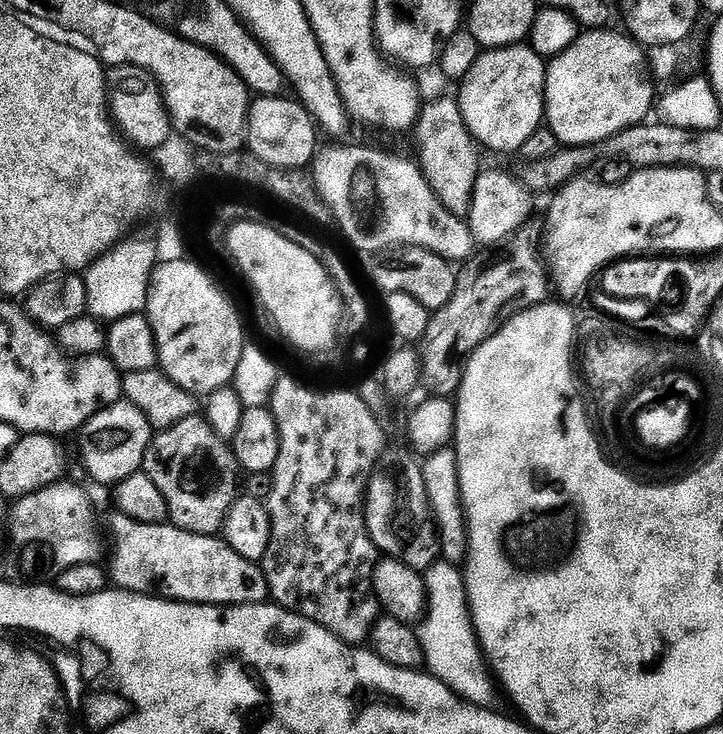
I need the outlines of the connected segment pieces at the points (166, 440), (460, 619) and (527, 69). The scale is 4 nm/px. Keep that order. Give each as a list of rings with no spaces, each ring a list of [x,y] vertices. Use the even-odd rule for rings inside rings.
[[[199,415],[186,418],[186,422],[178,422],[178,426],[174,426],[165,432],[156,432],[152,437],[152,441],[148,443],[148,449],[144,455],[142,471],[150,478],[150,482],[154,482],[154,486],[158,486],[158,490],[162,490],[162,498],[166,498],[166,506],[168,507],[168,520],[175,524],[177,528],[181,528],[187,532],[197,532],[200,536],[216,536],[217,533],[223,529],[224,520],[228,516],[228,511],[232,509],[236,497],[241,495],[242,492],[242,469],[236,457],[233,445],[229,443],[227,439],[220,437],[219,434],[212,429],[208,420],[201,418]]]
[[[441,558],[423,573],[428,591],[428,610],[418,631],[424,647],[427,671],[445,686],[471,704],[480,708],[492,708],[496,700],[498,684],[494,673],[480,647],[476,625],[472,623],[472,609],[468,607],[468,587],[464,585],[464,573],[457,565]]]
[[[523,43],[481,51],[458,84],[460,110],[469,134],[496,152],[519,153],[526,138],[542,126],[546,116],[545,71],[545,57]]]

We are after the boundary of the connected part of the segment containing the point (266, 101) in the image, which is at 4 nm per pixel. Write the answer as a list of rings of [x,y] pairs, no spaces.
[[[279,95],[266,96],[251,101],[247,111],[246,148],[262,162],[273,164],[276,168],[304,170],[313,163],[317,151],[317,125],[303,103],[282,100]]]

